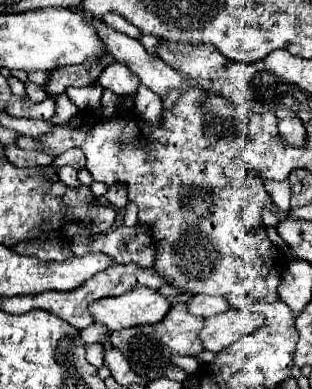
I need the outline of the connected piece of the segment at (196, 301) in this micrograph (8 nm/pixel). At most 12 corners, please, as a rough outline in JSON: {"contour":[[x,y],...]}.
{"contour":[[195,295],[189,313],[211,317],[231,309],[229,301],[217,295]]}

